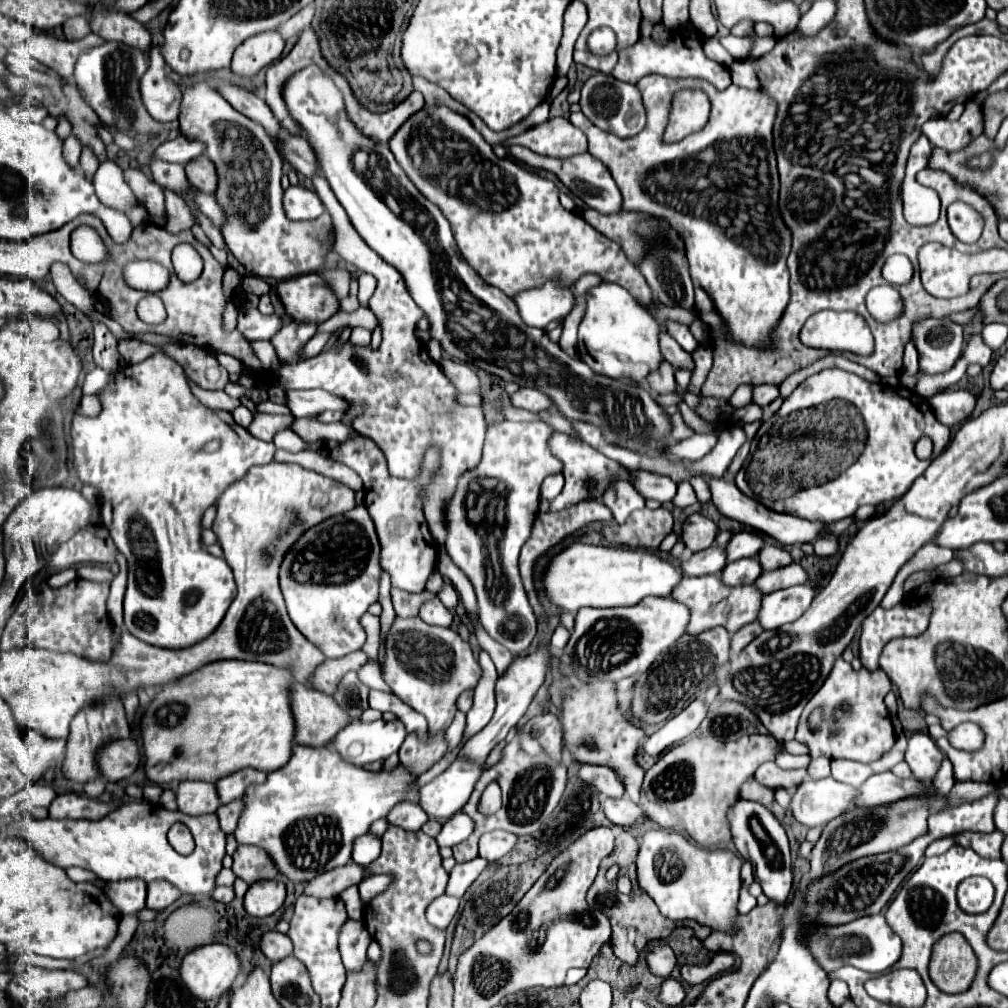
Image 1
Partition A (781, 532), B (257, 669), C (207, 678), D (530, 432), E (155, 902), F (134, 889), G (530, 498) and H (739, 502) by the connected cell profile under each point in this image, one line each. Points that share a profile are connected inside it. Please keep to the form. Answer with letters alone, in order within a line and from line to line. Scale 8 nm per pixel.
A H
B C
D G
E
F

